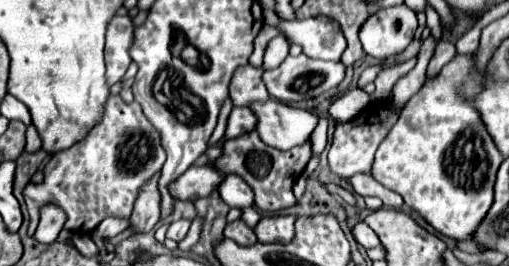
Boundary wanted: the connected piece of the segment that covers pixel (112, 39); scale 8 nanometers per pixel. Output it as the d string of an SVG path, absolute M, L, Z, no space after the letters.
M114 16L108 22L108 30L106 30L106 48L104 48L104 58L106 58L106 80L108 86L116 84L126 68L130 66L132 58L128 54L128 48L132 44L132 20L128 16Z

